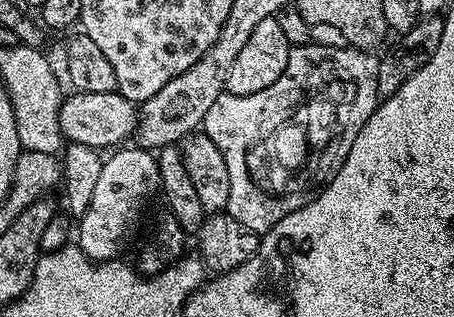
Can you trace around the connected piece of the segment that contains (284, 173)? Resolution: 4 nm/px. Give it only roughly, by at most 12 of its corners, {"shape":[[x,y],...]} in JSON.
{"shape":[[293,47],[201,129],[253,234],[318,195],[378,106],[378,58]]}

